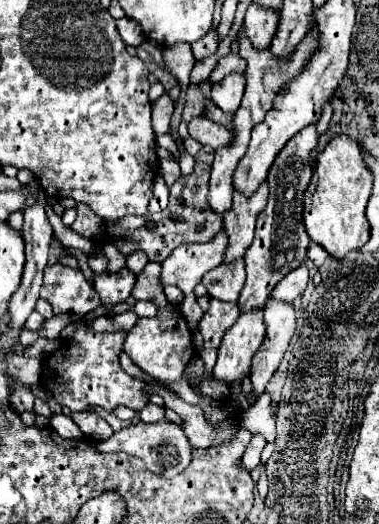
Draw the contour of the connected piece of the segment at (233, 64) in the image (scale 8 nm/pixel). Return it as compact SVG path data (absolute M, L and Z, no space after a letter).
M227 54L219 60L217 68L211 72L209 76L209 82L221 82L227 74L231 72L237 72L237 74L243 74L245 72L245 60L239 56L239 54Z

